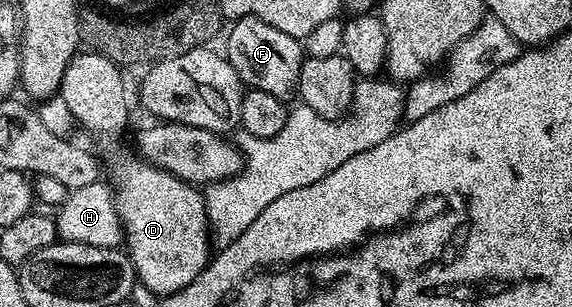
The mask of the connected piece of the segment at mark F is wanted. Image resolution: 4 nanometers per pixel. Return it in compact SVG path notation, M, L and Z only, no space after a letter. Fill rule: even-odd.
M236 18L230 26L225 57L233 64L244 87L290 99L290 94L292 97L299 88L299 73L305 57L304 43L293 36L285 36L285 32L273 28L273 24L265 24L265 20Z

